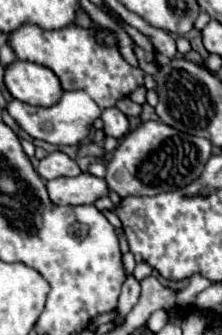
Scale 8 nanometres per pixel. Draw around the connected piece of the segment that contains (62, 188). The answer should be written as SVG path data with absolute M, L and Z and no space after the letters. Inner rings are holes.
M82 172L76 178L54 178L46 182L48 196L54 204L92 204L96 198L108 194L108 186L102 178Z

